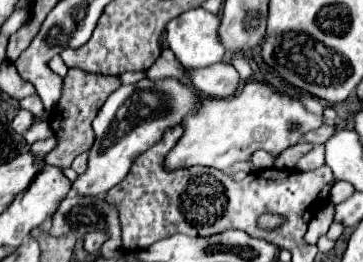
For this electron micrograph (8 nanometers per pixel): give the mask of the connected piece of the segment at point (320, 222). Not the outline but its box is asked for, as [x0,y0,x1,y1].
[303,204,335,244]

